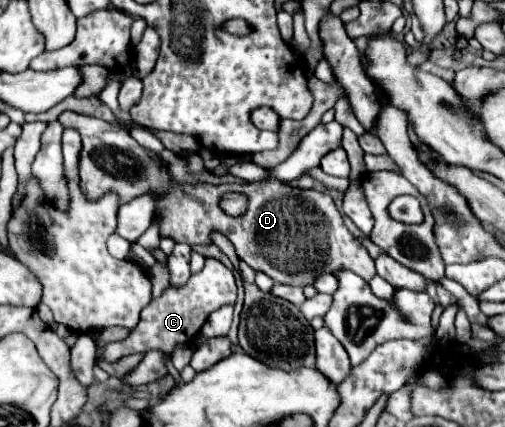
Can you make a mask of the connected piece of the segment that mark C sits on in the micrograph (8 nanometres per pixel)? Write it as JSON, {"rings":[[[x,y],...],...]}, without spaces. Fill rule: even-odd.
{"rings":[[[208,257],[204,263],[204,269],[200,273],[190,275],[188,283],[184,287],[168,287],[158,299],[150,301],[140,315],[140,323],[132,329],[132,333],[116,343],[106,343],[102,351],[102,359],[106,361],[118,361],[124,355],[138,353],[138,351],[152,351],[160,349],[170,353],[176,343],[192,343],[202,325],[206,323],[208,315],[216,311],[218,307],[226,303],[236,301],[236,283],[234,283],[234,273],[220,263],[218,259]]]}

